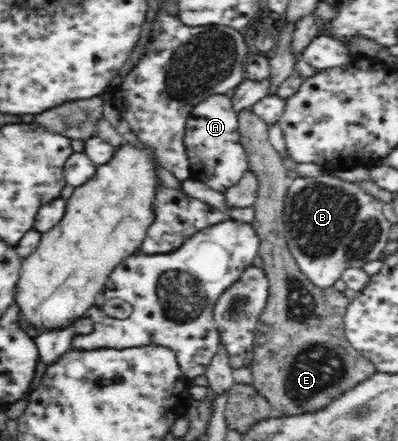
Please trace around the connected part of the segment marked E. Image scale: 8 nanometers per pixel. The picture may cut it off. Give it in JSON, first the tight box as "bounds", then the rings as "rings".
{"bounds":[238,109,376,417],"rings":[[[250,109],[238,113],[240,142],[248,155],[248,169],[257,176],[257,197],[253,209],[255,219],[252,227],[260,240],[259,256],[264,262],[266,277],[269,283],[269,298],[266,307],[259,316],[256,325],[252,363],[253,385],[258,392],[268,399],[272,407],[273,417],[287,417],[314,412],[325,407],[345,391],[355,387],[363,380],[369,379],[376,373],[375,365],[363,357],[346,338],[343,330],[342,317],[350,301],[343,292],[333,286],[323,289],[313,286],[307,276],[299,270],[296,260],[291,256],[284,237],[284,201],[292,183],[283,166],[282,157],[271,146],[267,135],[268,124],[257,117]]]}

